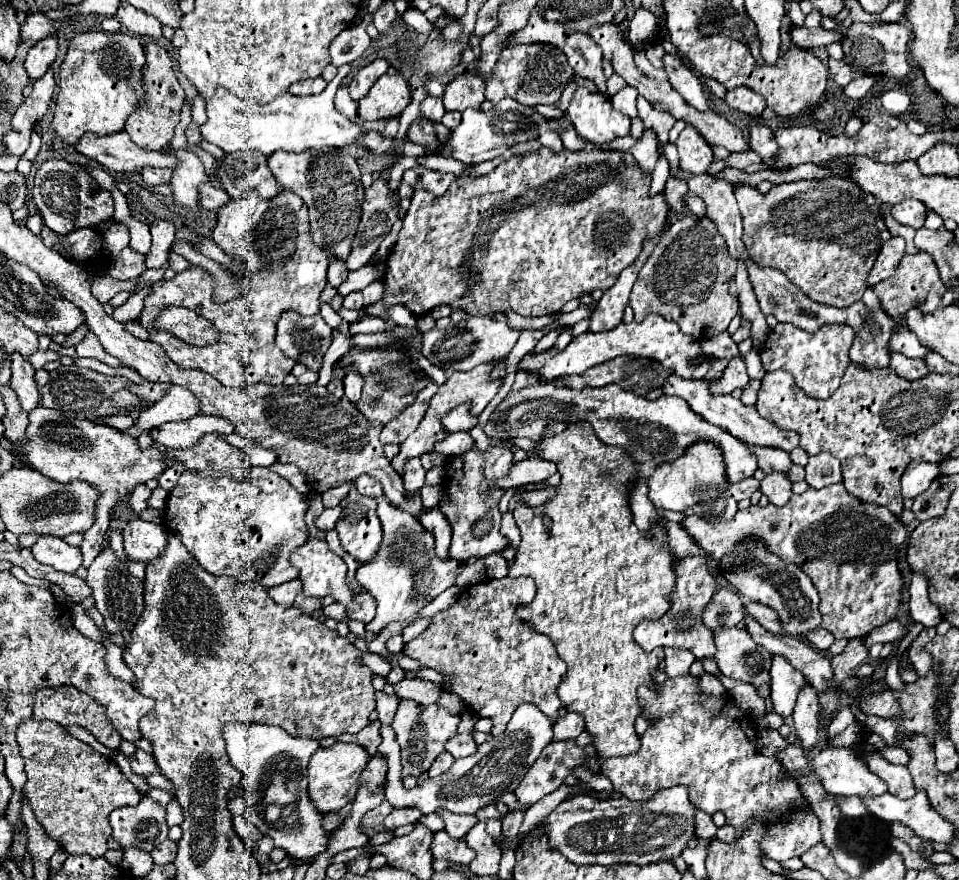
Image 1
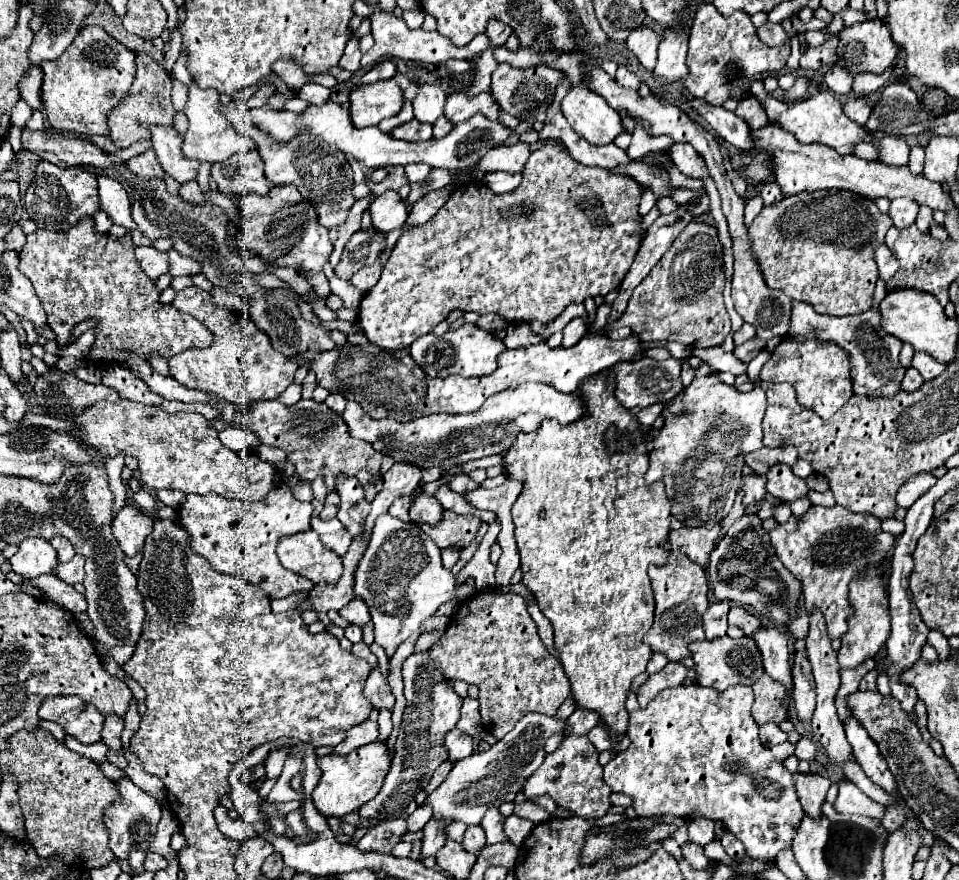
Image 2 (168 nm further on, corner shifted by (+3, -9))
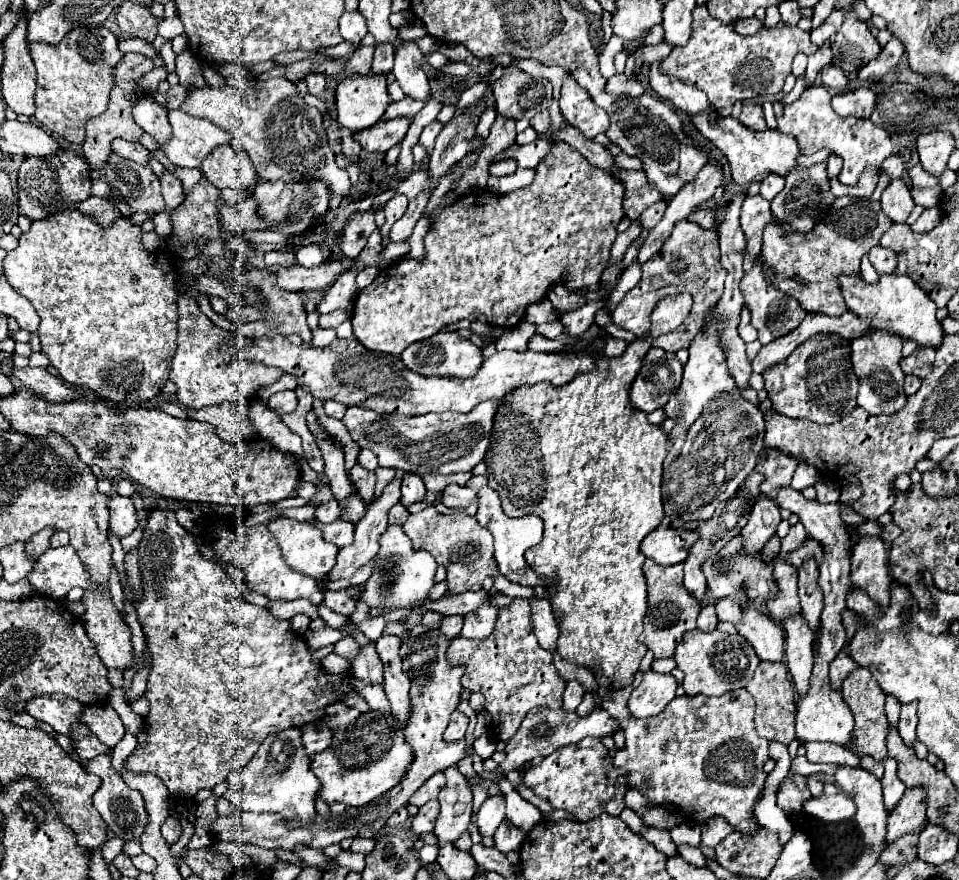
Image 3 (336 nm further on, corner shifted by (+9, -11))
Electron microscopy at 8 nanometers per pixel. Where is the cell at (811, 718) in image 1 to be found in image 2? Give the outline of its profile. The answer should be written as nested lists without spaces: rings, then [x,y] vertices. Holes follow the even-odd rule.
[[[796,640],[796,656],[792,664],[792,676],[794,676],[794,712],[800,722],[810,724],[814,706],[816,706],[816,690],[814,690],[814,678],[810,670],[810,662],[804,652],[804,640]]]

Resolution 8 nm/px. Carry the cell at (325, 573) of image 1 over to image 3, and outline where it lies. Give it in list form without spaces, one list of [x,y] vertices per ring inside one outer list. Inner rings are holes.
[[[276,518],[276,520],[268,522],[268,530],[278,540],[278,544],[282,548],[282,556],[290,568],[294,568],[302,574],[308,574],[314,580],[320,580],[324,574],[328,574],[334,568],[336,556],[338,556],[338,546],[328,544],[324,540],[322,530],[316,528],[312,522],[298,522],[292,518]]]

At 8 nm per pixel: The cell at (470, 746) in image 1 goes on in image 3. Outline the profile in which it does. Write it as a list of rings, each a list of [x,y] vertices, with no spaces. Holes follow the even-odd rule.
[[[454,710],[454,712],[452,712],[452,718],[450,718],[450,724],[448,724],[446,732],[444,732],[444,740],[446,740],[446,742],[464,740],[466,728],[468,728],[468,716],[462,714],[460,710]]]

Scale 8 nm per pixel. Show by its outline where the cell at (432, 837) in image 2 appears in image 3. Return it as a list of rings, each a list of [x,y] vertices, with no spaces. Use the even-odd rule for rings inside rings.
[[[458,766],[446,768],[444,776],[446,776],[446,786],[438,796],[440,814],[434,828],[440,846],[456,842],[458,836],[468,830],[472,816],[472,790],[466,776],[458,770]]]

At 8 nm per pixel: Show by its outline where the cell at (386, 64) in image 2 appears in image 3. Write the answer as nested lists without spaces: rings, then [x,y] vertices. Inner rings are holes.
[[[382,44],[380,48],[376,48],[372,72],[374,74],[388,74],[392,70],[392,64],[394,64],[394,48],[392,48],[392,44]]]

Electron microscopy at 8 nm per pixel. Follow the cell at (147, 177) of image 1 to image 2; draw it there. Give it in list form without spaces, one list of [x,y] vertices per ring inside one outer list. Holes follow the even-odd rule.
[[[152,148],[146,150],[144,154],[136,156],[136,158],[130,158],[128,168],[130,168],[130,172],[134,172],[140,178],[160,178],[160,180],[164,180],[164,176],[166,176],[164,170],[160,168]]]

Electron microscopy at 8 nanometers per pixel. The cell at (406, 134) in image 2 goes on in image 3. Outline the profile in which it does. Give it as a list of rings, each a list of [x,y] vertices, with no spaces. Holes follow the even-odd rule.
[[[410,118],[380,120],[380,124],[374,124],[372,128],[368,128],[368,132],[356,132],[354,140],[366,152],[388,152],[406,136],[410,122]]]

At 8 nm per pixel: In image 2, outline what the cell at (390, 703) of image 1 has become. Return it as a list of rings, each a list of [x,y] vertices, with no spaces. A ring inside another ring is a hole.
[[[378,666],[370,672],[370,676],[366,680],[366,686],[364,686],[364,694],[376,710],[392,710],[394,708],[394,696],[390,692],[390,686],[388,686],[386,678],[380,676]]]

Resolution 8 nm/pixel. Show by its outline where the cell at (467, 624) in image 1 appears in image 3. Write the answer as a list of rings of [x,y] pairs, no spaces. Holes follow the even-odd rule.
[[[516,598],[512,606],[502,608],[496,630],[486,640],[468,640],[454,638],[448,648],[448,660],[452,664],[464,666],[466,674],[462,686],[470,692],[482,692],[486,698],[484,708],[492,714],[492,730],[498,740],[508,742],[520,728],[524,716],[538,706],[560,708],[566,680],[558,674],[552,664],[552,652],[540,648],[532,622],[530,622],[530,602]]]

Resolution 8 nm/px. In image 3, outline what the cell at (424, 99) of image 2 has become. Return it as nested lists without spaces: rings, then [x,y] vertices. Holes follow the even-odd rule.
[[[404,42],[404,48],[396,50],[396,60],[392,74],[396,76],[396,82],[402,86],[404,94],[412,96],[414,100],[426,102],[430,98],[430,84],[422,70],[422,58],[424,54],[420,48],[416,48],[416,42]]]

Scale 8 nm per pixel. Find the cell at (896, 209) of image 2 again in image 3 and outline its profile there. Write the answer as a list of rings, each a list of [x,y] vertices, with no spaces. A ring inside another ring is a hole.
[[[892,180],[888,188],[882,192],[882,210],[896,224],[904,224],[910,212],[914,210],[914,200],[910,196],[910,188],[904,180]]]

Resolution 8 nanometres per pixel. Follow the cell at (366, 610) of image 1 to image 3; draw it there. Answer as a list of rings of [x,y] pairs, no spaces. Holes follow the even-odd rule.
[[[326,590],[324,604],[342,616],[350,616],[356,608],[356,600],[346,590]]]

